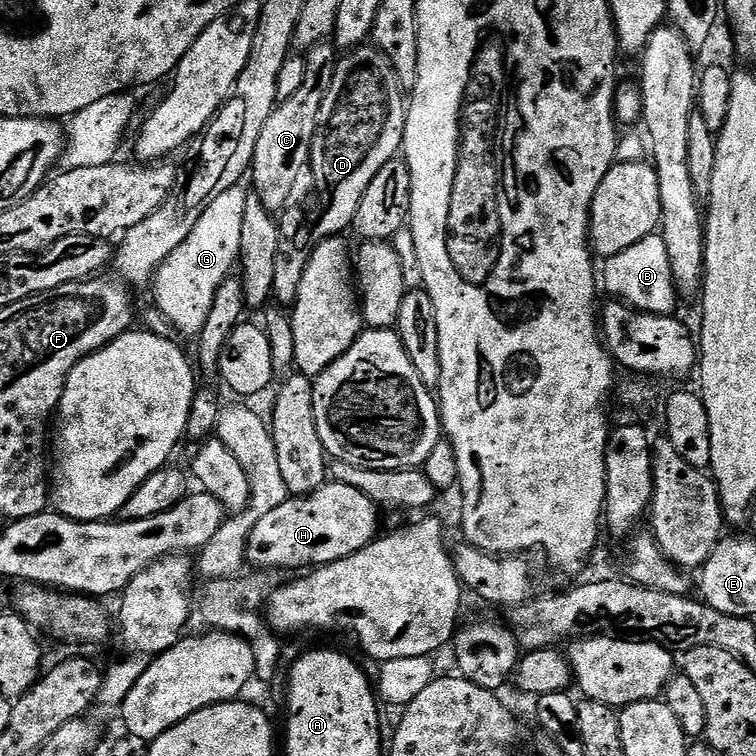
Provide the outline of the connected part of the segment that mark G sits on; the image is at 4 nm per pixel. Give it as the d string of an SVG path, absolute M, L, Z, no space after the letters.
M243 183L230 186L226 190L217 192L214 199L208 203L206 210L198 218L194 230L190 230L190 238L162 262L162 266L155 274L154 289L156 288L155 307L172 323L173 329L184 336L199 337L200 331L206 326L206 318L210 318L210 308L214 306L214 296L222 282L233 275L240 259L242 246L242 214L246 214L246 202L250 195L249 189L244 189Z

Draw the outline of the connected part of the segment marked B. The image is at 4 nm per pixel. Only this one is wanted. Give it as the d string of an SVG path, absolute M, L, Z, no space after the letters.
M655 232L635 243L620 254L609 257L602 268L602 286L615 299L620 299L640 311L657 313L660 316L673 315L677 310L678 293L670 270L669 251L664 237Z

